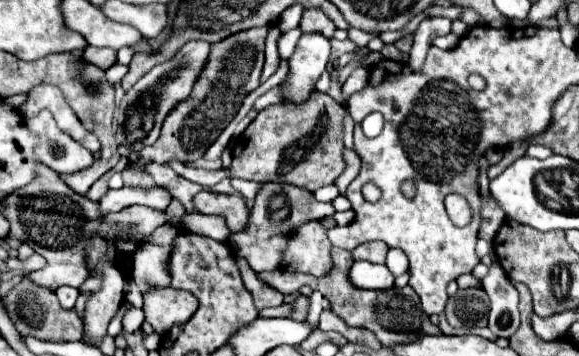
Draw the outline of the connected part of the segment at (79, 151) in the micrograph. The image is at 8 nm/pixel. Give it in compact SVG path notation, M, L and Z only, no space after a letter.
M35 116L27 120L27 124L31 130L39 134L41 140L39 160L51 170L61 174L71 174L71 172L85 170L95 162L93 154L87 148L83 148L79 142L75 142L71 136L61 132L53 118Z

